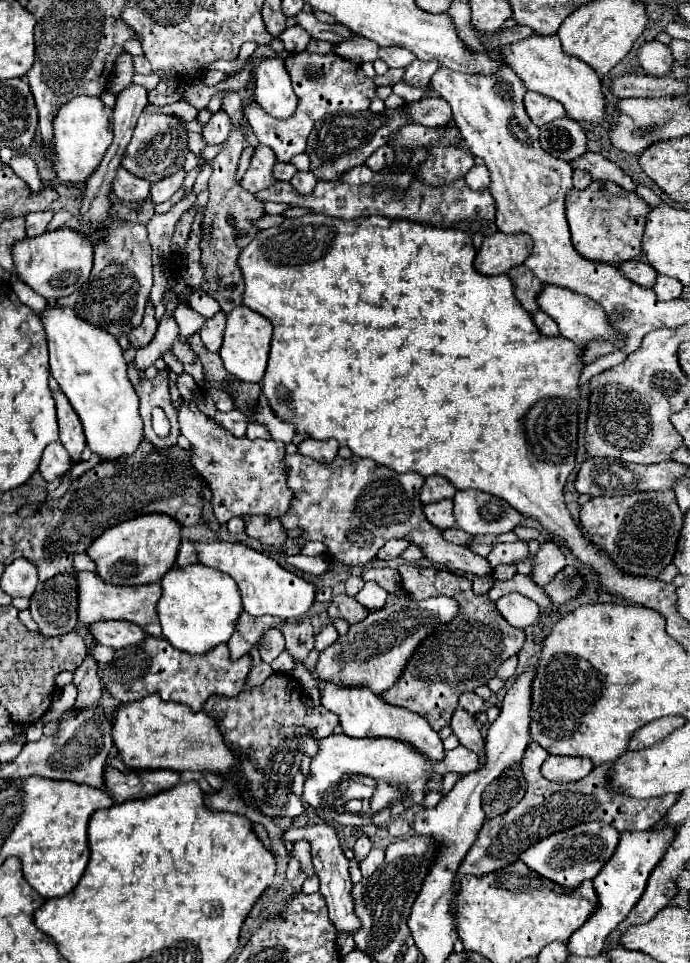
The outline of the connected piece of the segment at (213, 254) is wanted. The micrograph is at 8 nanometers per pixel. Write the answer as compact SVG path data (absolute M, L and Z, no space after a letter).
M232 120L232 130L226 142L222 142L222 150L218 156L210 162L212 164L212 176L208 182L208 192L210 200L204 210L202 218L202 256L200 262L204 262L204 278L206 282L202 284L202 290L210 294L222 308L222 312L230 312L236 306L242 304L242 272L236 264L240 250L256 236L258 228L252 226L254 220L262 218L264 212L264 202L260 202L254 194L246 192L240 182L234 178L240 154L244 150L244 132L240 130L240 124Z

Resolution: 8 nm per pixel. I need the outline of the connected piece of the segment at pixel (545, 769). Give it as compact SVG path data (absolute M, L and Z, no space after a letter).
M548 756L542 764L542 776L550 782L576 782L594 768L590 758L586 756Z

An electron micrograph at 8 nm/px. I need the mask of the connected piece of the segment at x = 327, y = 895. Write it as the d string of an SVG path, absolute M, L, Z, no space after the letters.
M316 824L316 826L306 826L306 828L290 826L282 836L284 842L292 842L292 840L300 840L300 838L304 838L304 840L308 840L312 844L312 864L314 864L316 876L320 880L320 894L326 900L330 922L334 924L338 934L356 934L362 924L360 924L358 916L354 914L352 882L350 882L350 872L348 872L350 864L348 864L346 856L342 854L338 832L328 824Z

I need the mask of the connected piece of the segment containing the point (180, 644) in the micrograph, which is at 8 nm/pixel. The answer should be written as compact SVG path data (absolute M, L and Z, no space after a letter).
M190 564L186 568L172 568L162 578L162 598L158 602L158 616L162 624L162 636L178 650L188 654L206 654L218 644L228 644L238 616L244 612L242 596L236 582L202 564Z

